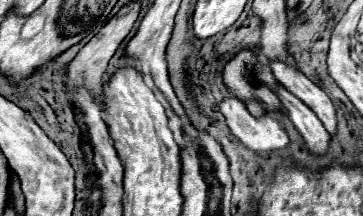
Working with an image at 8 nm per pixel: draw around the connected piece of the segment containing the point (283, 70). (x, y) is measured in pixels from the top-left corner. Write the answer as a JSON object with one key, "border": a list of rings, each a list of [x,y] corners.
{"border":[[[274,59],[270,63],[270,67],[272,67],[274,77],[288,91],[292,91],[298,99],[302,99],[318,115],[318,119],[324,123],[326,131],[330,135],[334,135],[336,133],[336,111],[334,111],[330,97],[322,91],[322,87],[316,85],[314,81],[310,81],[296,65],[290,65],[286,61]]]}

